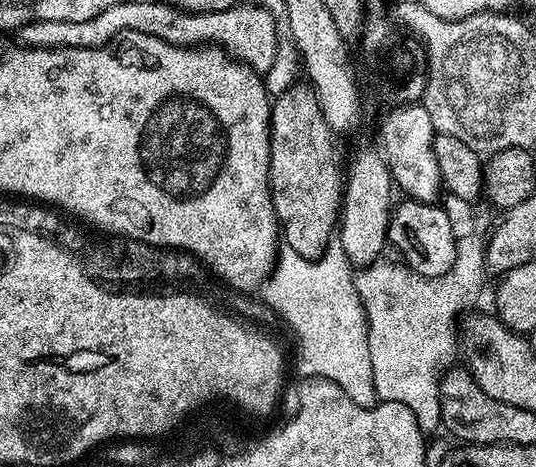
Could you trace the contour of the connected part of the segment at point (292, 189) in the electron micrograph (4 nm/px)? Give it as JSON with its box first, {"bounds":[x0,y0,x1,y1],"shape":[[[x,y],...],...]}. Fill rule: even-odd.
{"bounds":[270,85,342,256],"shape":[[[295,85],[275,96],[270,137],[272,204],[283,242],[303,256],[323,254],[341,218],[342,171],[336,168],[335,138],[311,86]]]}

